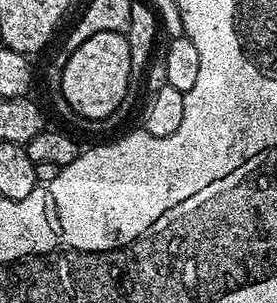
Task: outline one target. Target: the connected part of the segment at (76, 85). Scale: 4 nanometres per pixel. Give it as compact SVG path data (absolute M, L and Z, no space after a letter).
M97 32L97 36L89 36L89 40L85 40L85 44L81 44L73 56L69 56L61 76L61 98L71 105L73 113L83 118L106 120L113 108L128 101L127 89L132 89L132 86L127 35Z

